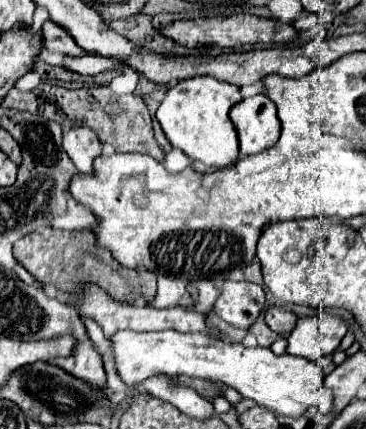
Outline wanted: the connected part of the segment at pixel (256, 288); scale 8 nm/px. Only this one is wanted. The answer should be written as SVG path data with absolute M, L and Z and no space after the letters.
M226 281L214 311L238 329L250 329L264 307L264 289L252 281Z

